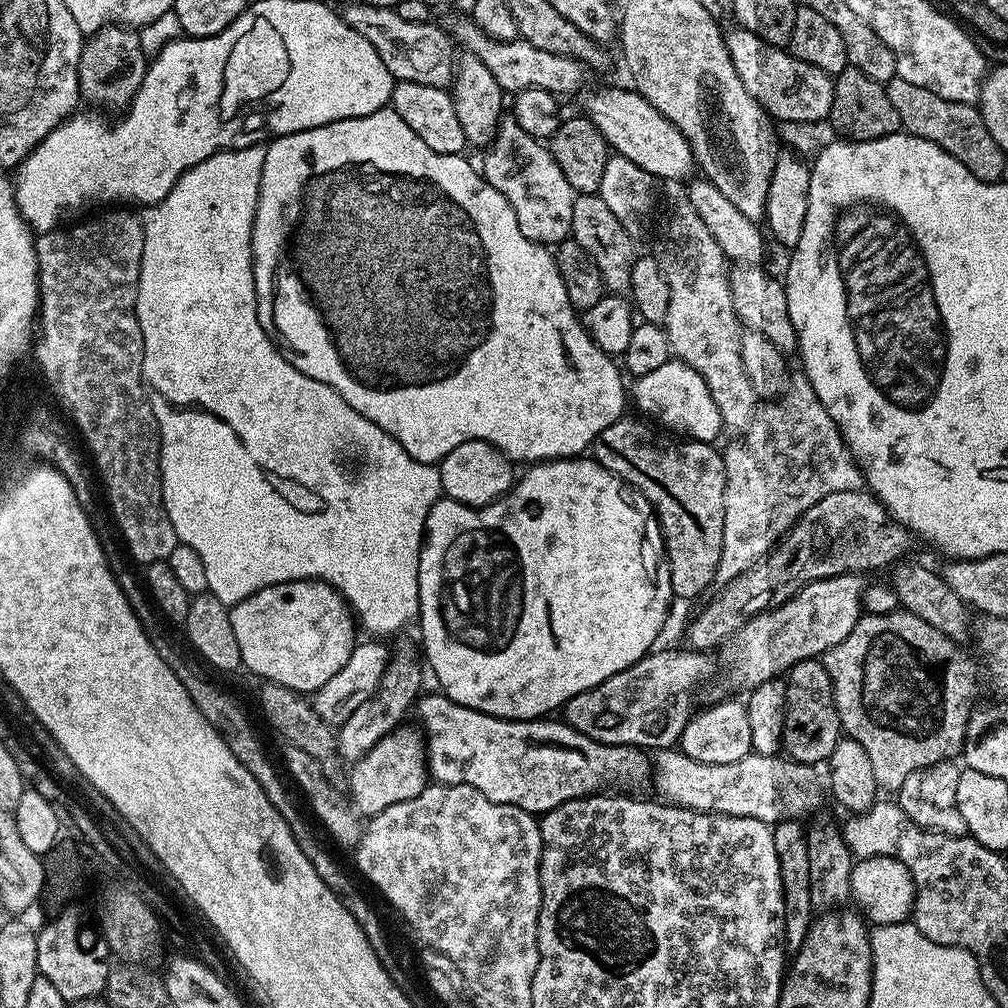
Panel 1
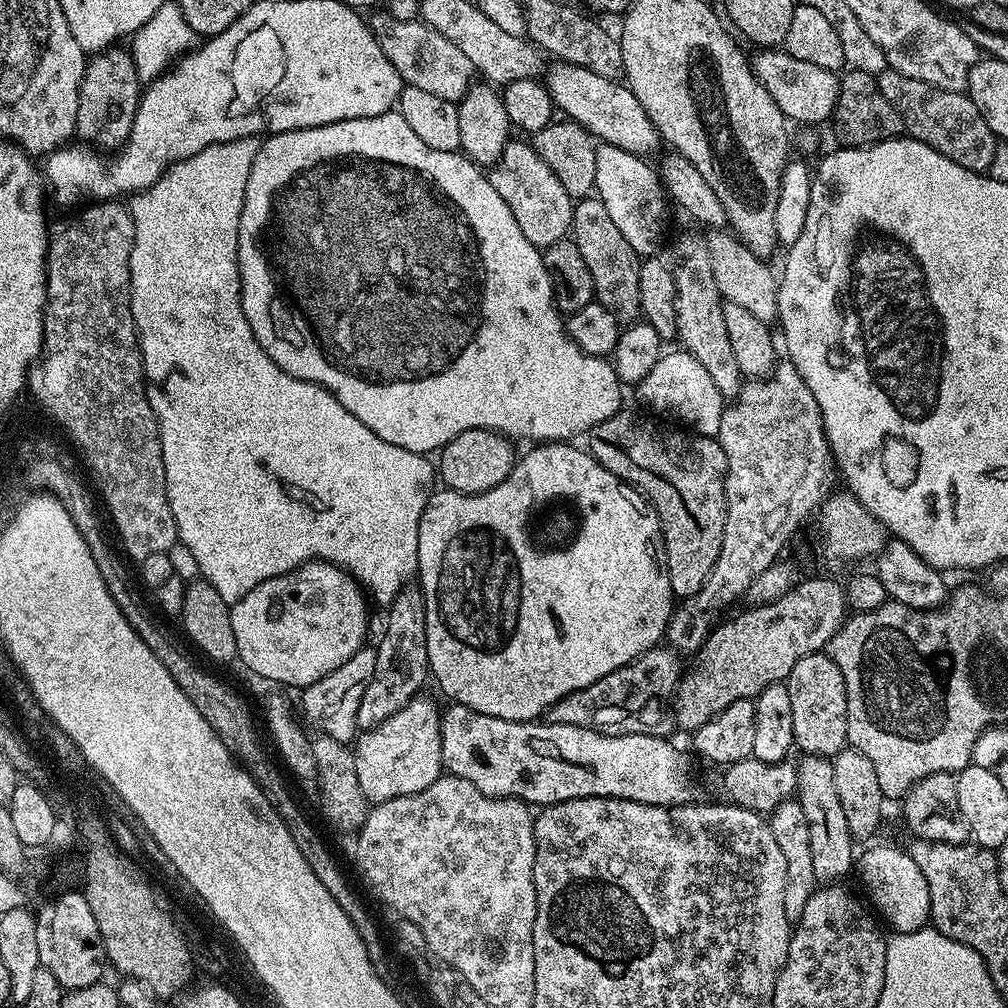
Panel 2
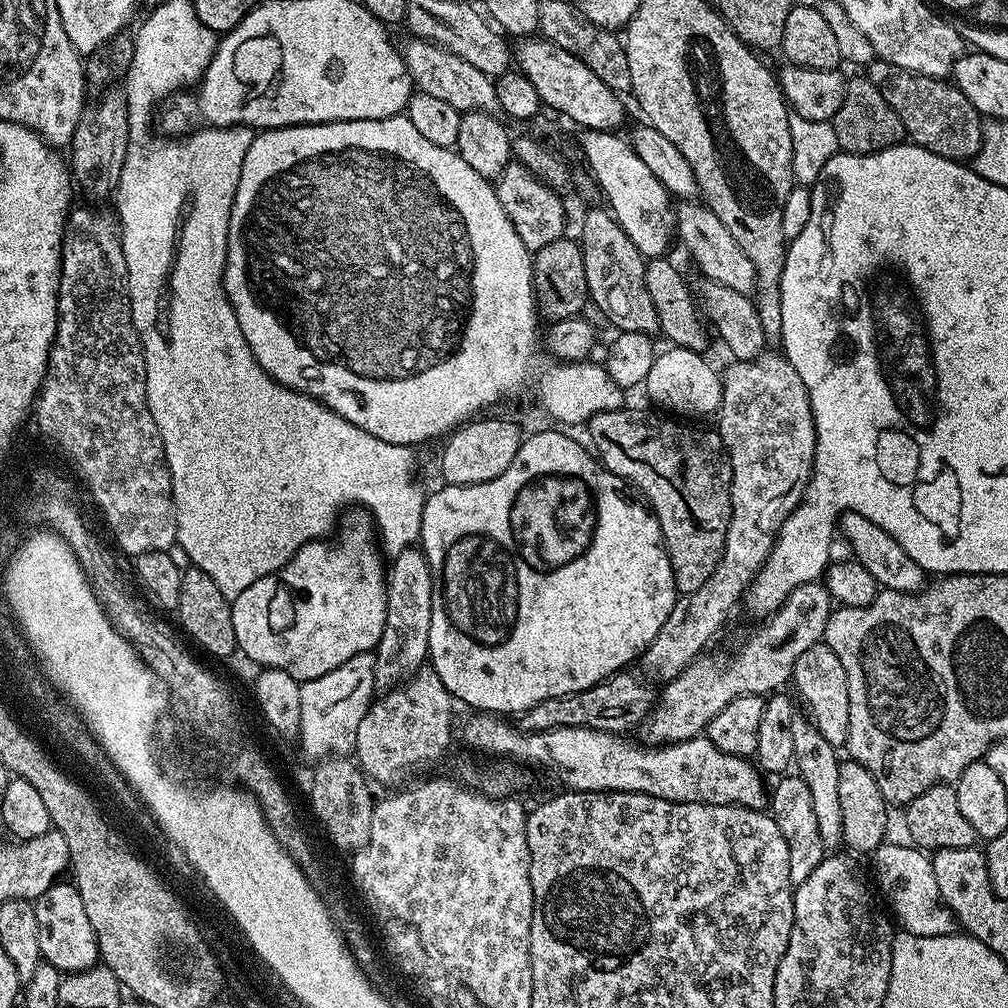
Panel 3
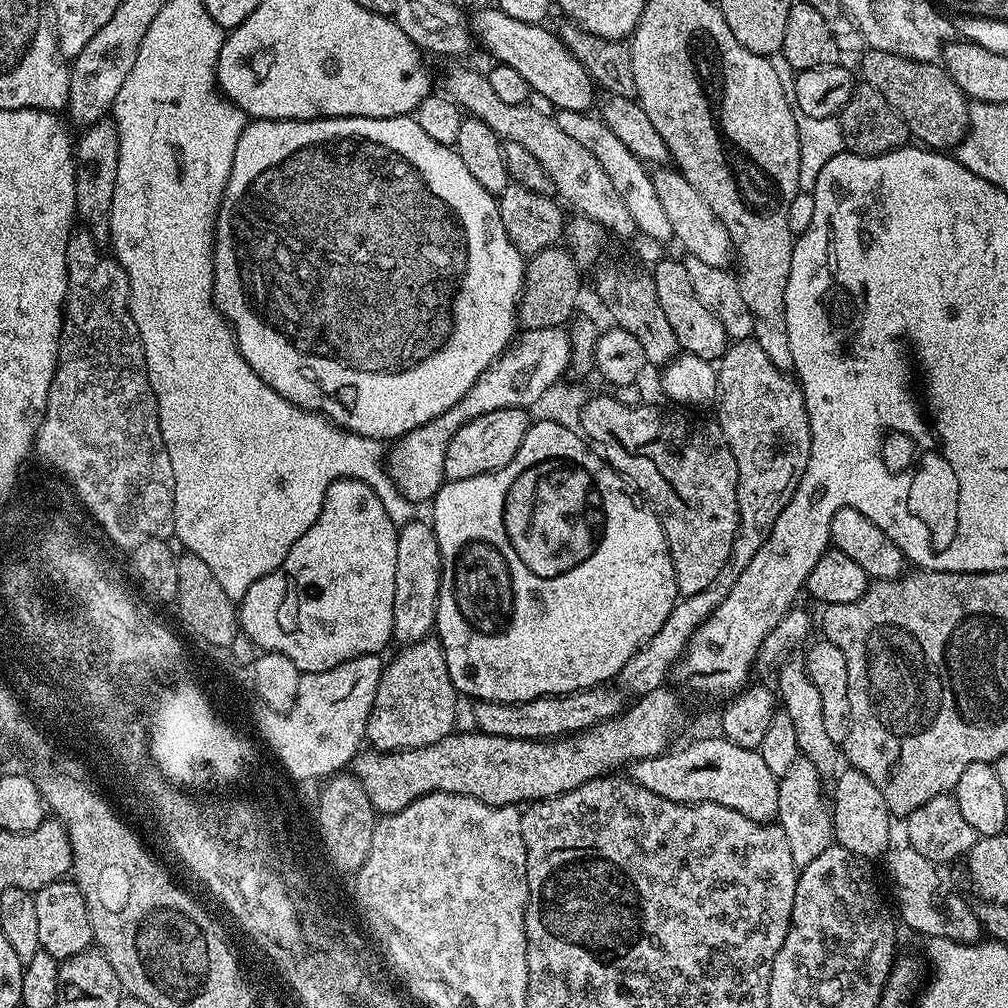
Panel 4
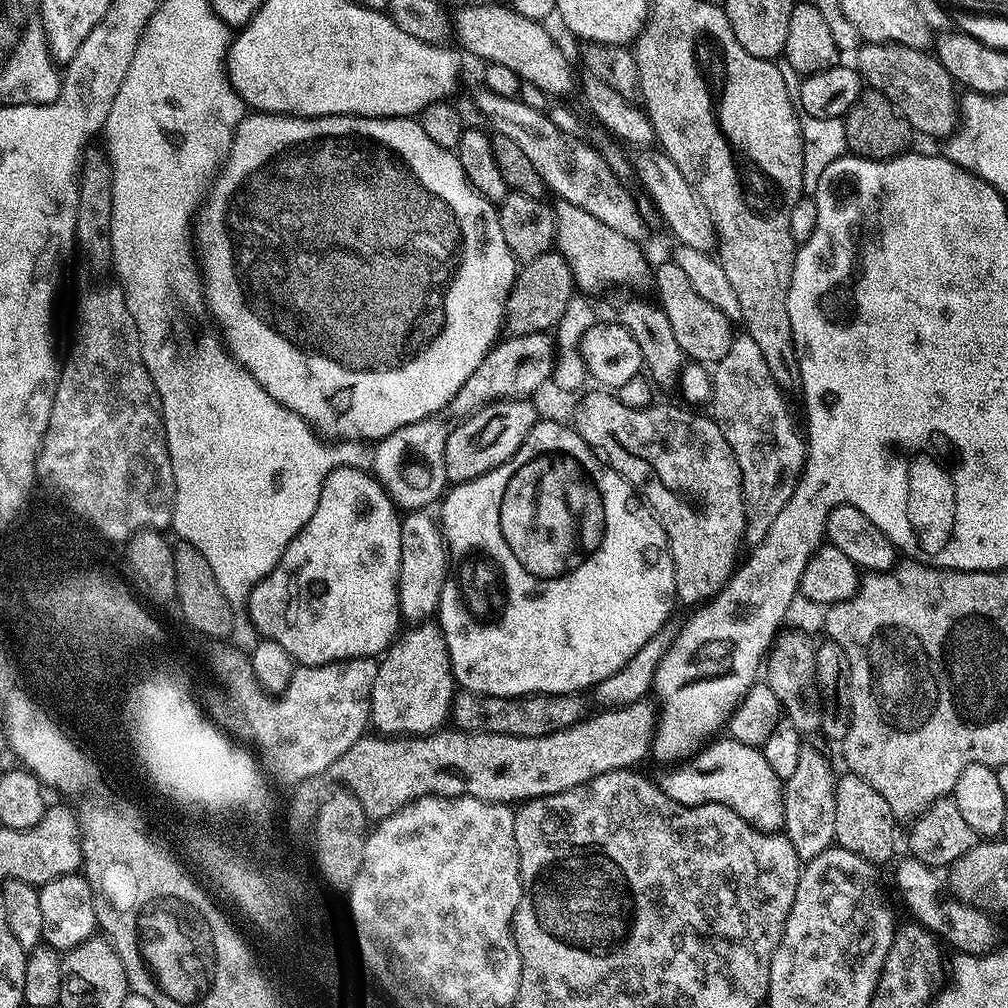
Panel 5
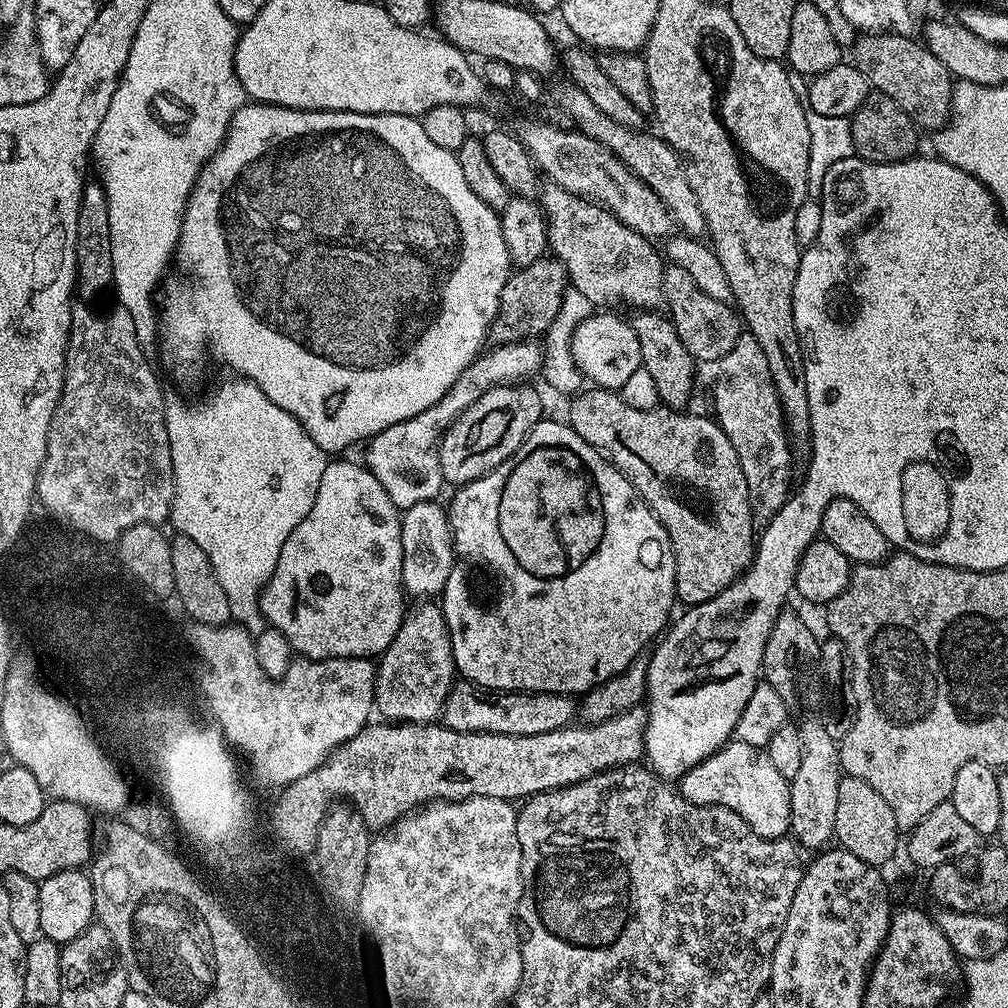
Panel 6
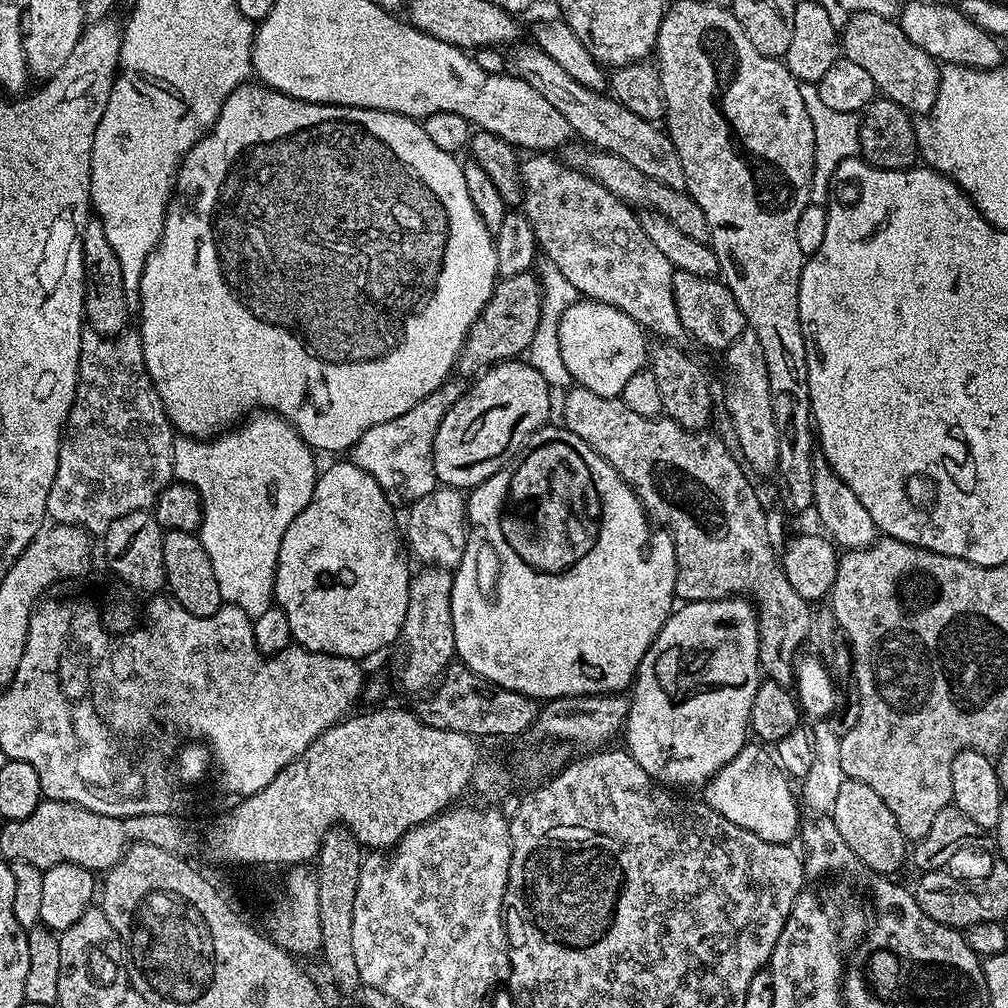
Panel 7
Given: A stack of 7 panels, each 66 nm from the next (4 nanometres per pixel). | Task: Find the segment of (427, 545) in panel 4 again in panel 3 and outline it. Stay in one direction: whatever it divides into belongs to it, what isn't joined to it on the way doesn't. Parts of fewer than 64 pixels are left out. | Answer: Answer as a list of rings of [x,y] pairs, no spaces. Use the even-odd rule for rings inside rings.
[[[413,546],[402,550],[391,563],[388,582],[388,621],[374,651],[374,686],[385,694],[399,689],[409,677],[425,667],[429,659],[430,618],[432,617],[432,571],[423,551]],[[393,564],[393,566],[392,566]]]

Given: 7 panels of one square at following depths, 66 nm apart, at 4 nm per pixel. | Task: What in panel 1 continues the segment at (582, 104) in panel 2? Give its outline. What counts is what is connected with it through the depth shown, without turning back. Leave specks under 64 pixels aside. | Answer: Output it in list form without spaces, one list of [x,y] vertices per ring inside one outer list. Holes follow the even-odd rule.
[[[596,88],[593,92],[585,91],[583,115],[599,130],[615,155],[625,156],[634,165],[660,180],[687,181],[693,175],[694,161],[686,138],[670,122],[670,118],[646,102],[642,93],[628,88]]]

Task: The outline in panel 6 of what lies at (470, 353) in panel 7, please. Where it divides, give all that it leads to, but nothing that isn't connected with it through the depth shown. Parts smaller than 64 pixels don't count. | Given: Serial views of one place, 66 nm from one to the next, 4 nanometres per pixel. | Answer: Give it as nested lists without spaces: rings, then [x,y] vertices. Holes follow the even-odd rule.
[[[545,258],[525,268],[516,268],[509,275],[506,286],[502,286],[500,309],[490,329],[491,343],[513,344],[547,332],[550,322],[556,320],[569,284],[568,273],[555,258]]]

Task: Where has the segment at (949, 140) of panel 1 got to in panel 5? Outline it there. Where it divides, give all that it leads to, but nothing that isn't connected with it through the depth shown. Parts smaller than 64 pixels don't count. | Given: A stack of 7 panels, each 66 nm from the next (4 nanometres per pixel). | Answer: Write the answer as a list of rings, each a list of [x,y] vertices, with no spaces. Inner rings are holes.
[[[865,43],[854,59],[867,87],[886,94],[886,98],[890,98],[893,106],[910,122],[913,133],[947,138],[957,131],[958,88],[935,55],[901,44]]]

